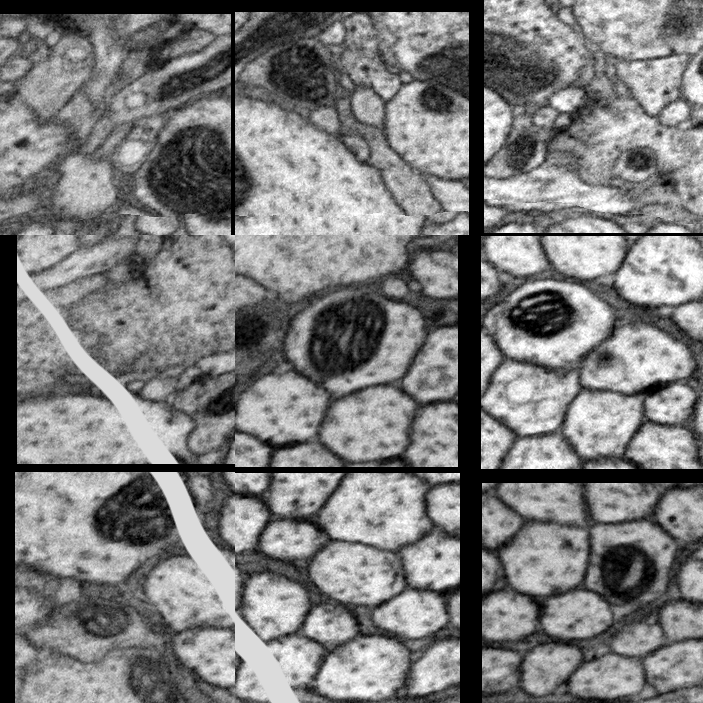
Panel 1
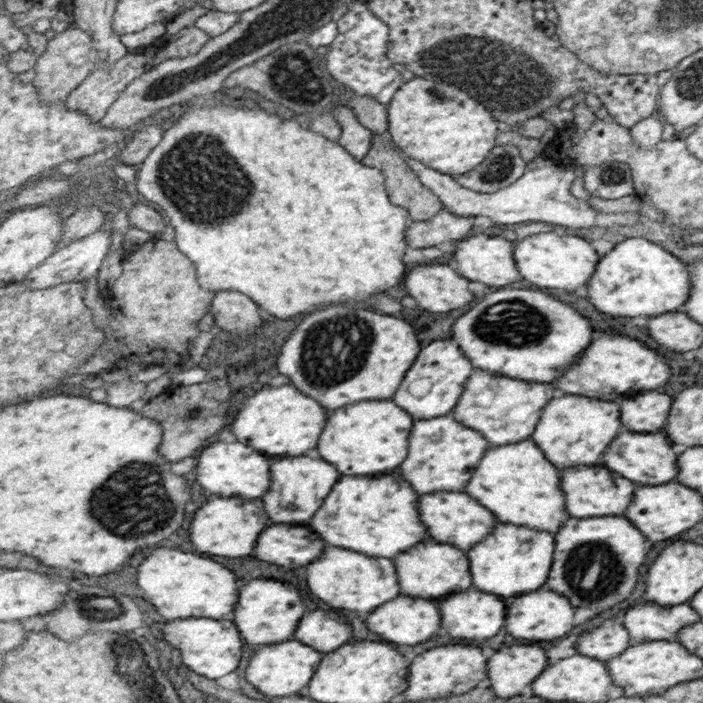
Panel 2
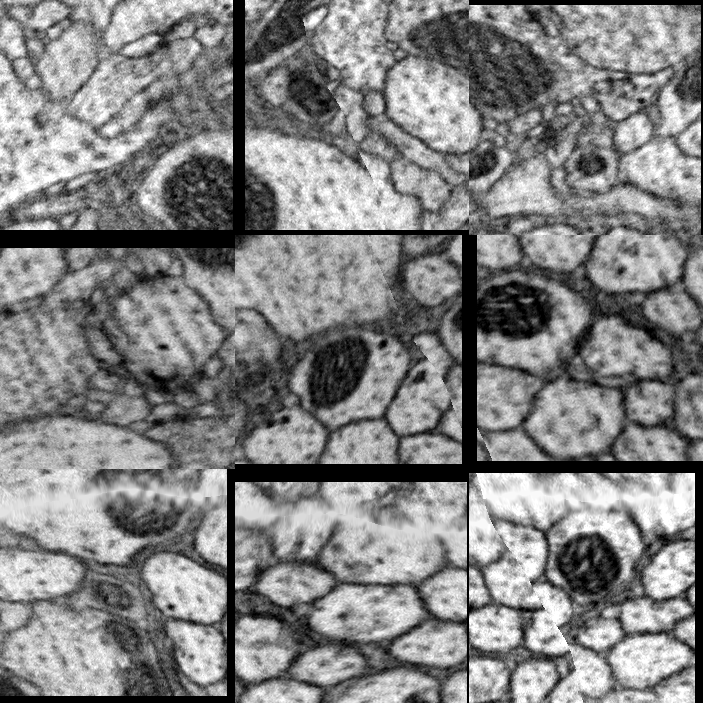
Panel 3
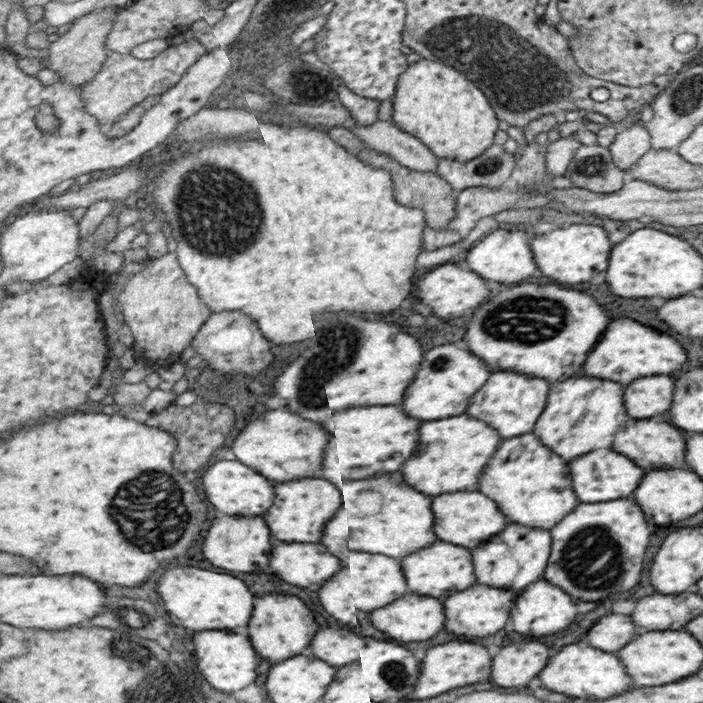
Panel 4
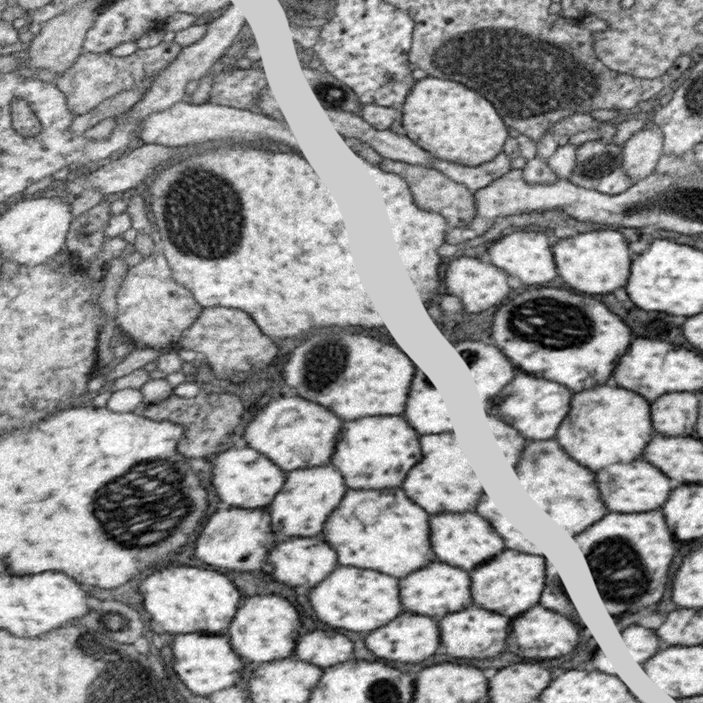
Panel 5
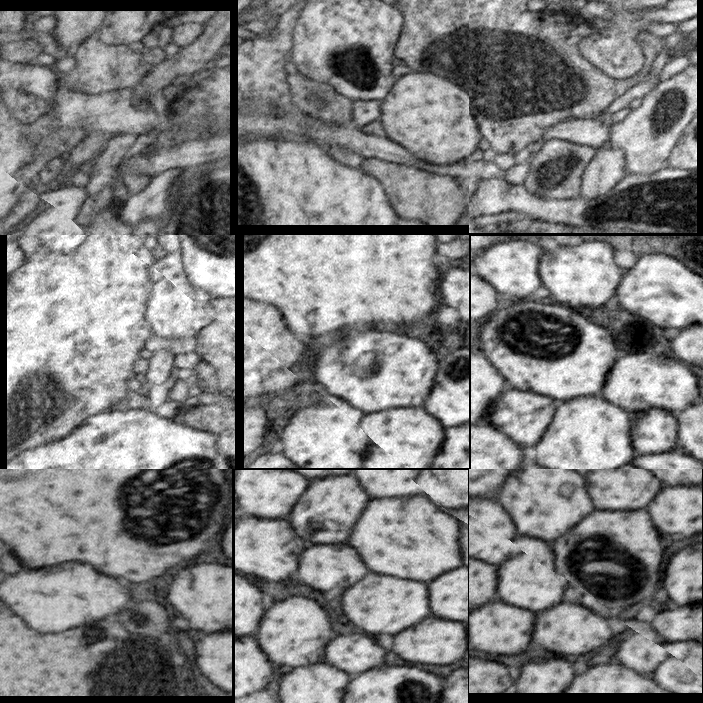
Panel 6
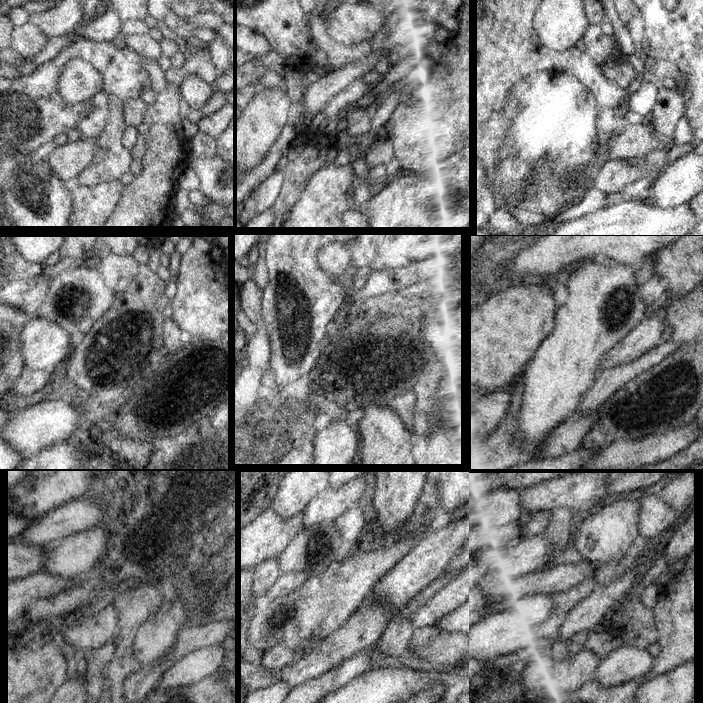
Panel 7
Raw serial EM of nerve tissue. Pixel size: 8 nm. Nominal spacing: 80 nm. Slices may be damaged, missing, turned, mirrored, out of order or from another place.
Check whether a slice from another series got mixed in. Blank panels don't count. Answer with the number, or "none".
7

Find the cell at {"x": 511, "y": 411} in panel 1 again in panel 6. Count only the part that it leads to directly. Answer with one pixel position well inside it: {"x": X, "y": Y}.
{"x": 526, "y": 417}

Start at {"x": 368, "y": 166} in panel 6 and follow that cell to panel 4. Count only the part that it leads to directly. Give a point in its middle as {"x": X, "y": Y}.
{"x": 429, "y": 191}

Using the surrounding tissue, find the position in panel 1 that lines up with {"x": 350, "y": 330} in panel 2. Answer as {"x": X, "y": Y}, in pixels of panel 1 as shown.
{"x": 362, "y": 318}

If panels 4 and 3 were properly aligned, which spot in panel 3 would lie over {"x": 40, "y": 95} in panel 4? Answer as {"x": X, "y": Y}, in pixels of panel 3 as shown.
{"x": 32, "y": 96}

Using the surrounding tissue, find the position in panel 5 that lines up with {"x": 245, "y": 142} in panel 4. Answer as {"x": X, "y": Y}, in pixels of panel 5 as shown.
{"x": 224, "y": 138}

